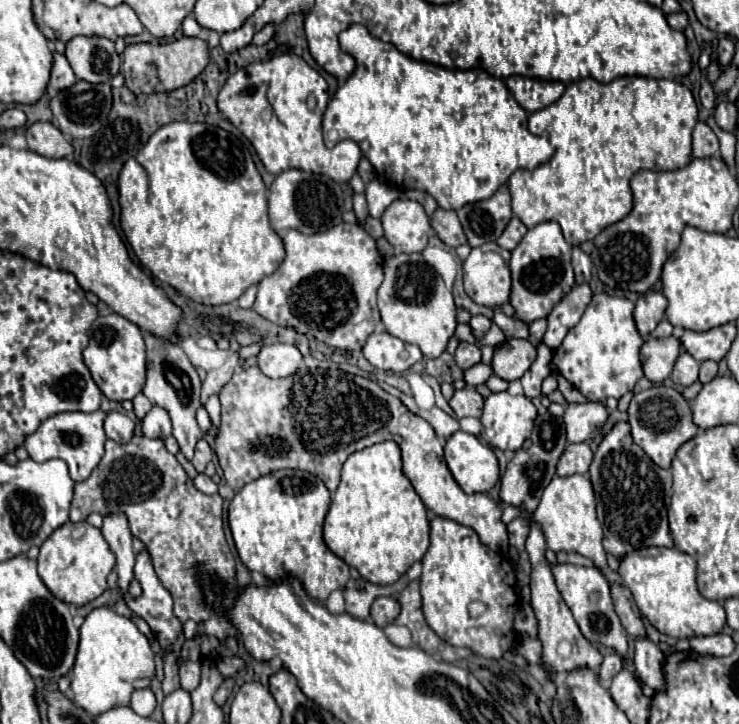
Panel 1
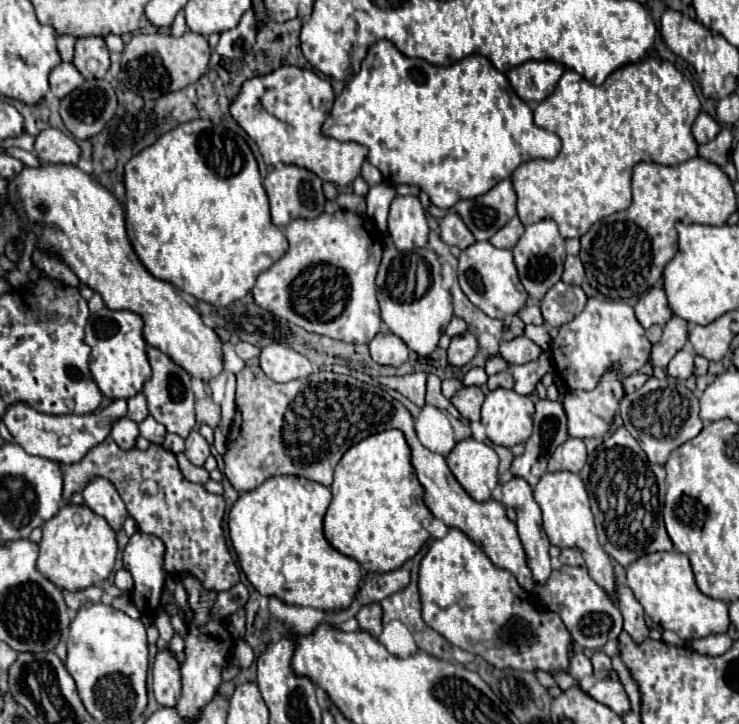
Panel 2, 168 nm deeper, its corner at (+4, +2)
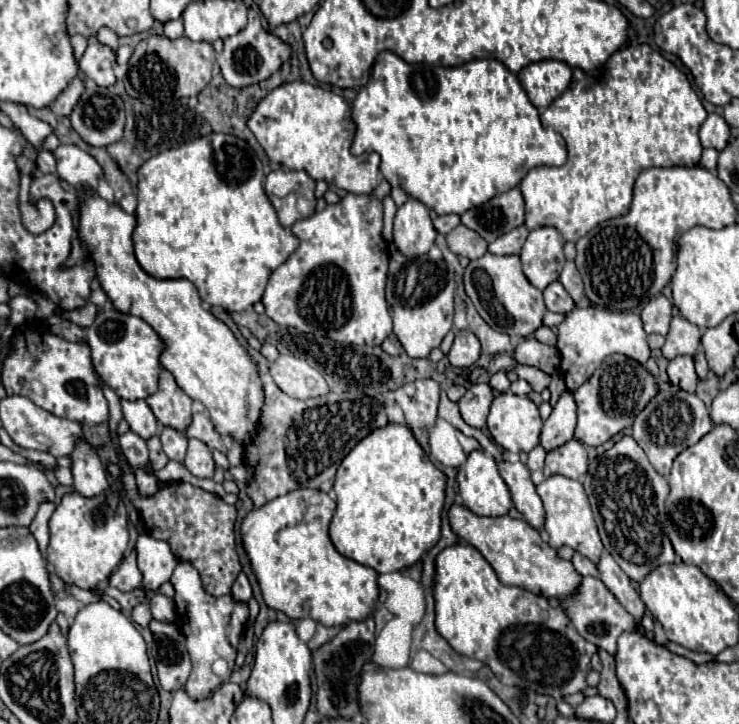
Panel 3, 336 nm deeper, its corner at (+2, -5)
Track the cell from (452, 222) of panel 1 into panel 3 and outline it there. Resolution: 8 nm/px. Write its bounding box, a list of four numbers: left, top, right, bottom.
[447,225,487,259]

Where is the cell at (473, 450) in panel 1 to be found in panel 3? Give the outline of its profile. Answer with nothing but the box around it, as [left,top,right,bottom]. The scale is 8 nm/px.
[457,451,513,517]

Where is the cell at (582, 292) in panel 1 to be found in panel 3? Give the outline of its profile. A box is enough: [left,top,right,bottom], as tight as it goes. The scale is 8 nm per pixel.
[543,281,575,313]

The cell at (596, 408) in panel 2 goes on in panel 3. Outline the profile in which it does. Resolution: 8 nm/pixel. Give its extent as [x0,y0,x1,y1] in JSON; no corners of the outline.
[573,353,659,447]

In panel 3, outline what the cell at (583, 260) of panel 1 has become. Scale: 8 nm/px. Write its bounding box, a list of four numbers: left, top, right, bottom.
[559,261,583,303]

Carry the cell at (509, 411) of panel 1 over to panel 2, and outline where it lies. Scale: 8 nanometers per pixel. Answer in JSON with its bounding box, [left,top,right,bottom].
[481,388,535,448]

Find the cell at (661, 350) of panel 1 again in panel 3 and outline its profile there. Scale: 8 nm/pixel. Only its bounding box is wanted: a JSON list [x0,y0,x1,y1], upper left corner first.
[663,317,701,361]

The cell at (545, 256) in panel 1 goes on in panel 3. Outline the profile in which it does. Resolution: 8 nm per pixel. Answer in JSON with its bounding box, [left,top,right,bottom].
[521,227,563,289]

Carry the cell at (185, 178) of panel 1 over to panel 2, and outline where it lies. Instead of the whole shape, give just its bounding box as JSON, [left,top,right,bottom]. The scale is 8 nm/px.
[125,120,287,306]

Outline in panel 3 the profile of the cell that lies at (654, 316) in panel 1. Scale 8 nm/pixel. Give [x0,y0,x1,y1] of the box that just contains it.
[641,295,671,335]

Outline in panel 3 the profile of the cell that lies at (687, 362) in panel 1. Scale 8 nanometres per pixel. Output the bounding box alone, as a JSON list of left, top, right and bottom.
[667,355,699,393]

